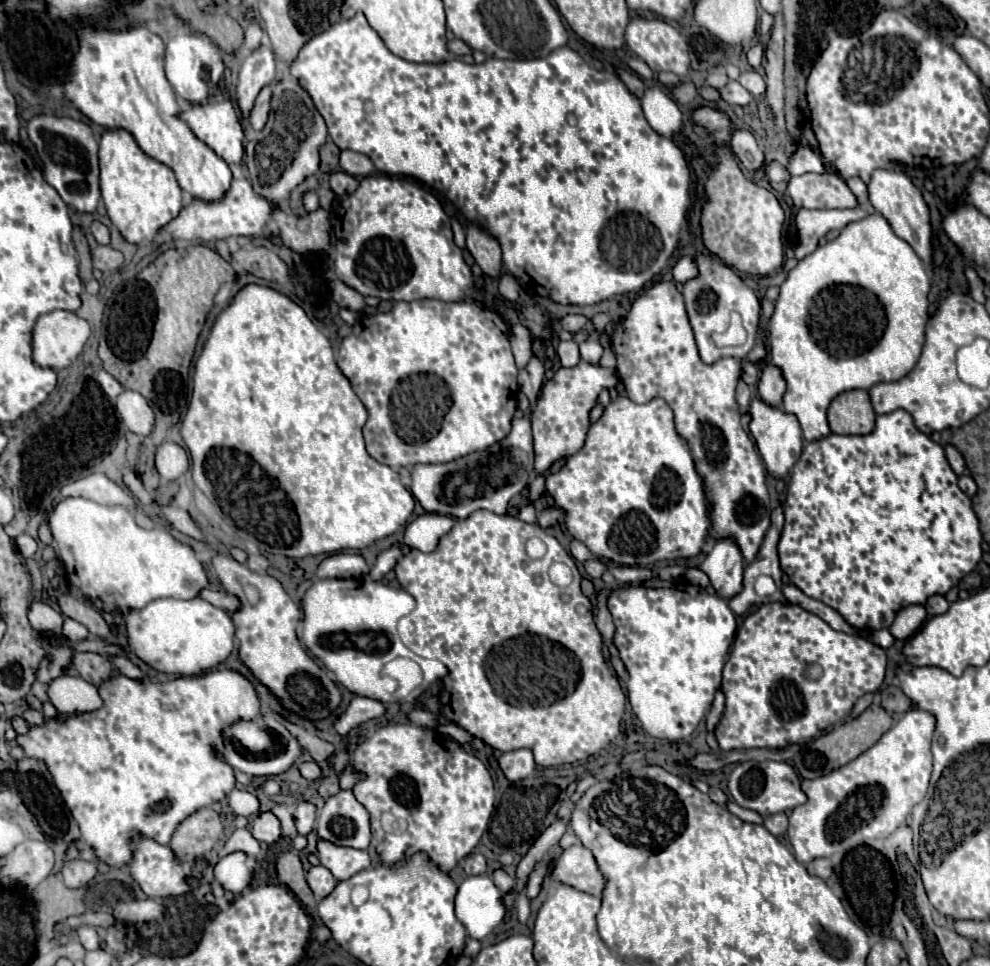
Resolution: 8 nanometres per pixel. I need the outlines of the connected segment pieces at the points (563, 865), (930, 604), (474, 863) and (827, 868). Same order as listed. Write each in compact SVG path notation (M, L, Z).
M574 844L566 848L554 860L550 878L592 896L600 896L604 888L604 880L602 874L598 872L596 860L594 856L590 856L590 850L582 848L582 844Z
M932 596L928 602L926 602L926 612L928 616L936 616L936 614L944 614L948 610L948 602L944 596Z
M470 854L466 858L466 864L464 864L464 872L468 876L476 876L476 874L486 874L488 866L486 866L486 860L482 854Z
M818 858L818 860L812 860L810 864L806 864L806 870L812 876L818 876L818 878L826 880L832 874L832 864L830 864L828 858Z

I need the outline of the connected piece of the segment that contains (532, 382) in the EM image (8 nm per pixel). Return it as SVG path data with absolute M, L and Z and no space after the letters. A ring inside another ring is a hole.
M536 356L528 362L528 366L524 370L520 370L518 374L518 382L520 382L520 388L522 392L528 396L530 400L530 410L536 406L536 398L538 398L538 392L542 388L542 382L544 382L544 364L542 360L538 360Z

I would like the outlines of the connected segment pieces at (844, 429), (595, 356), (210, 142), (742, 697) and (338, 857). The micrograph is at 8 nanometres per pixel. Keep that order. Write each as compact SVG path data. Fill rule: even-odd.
M864 390L838 394L828 408L828 424L834 434L870 434L876 414Z
M586 340L586 342L580 342L580 356L582 360L598 366L600 358L602 358L602 346L598 340Z
M224 84L218 86L218 92L210 96L210 100L204 100L202 104L192 106L190 110L184 110L182 120L188 122L196 138L200 138L208 148L212 148L226 164L238 164L244 158L244 132L240 124L240 116L230 100L230 96L224 92Z
M762 604L748 614L736 632L730 658L722 672L726 708L714 734L722 750L736 748L784 748L818 736L818 732L842 722L866 692L876 692L884 680L886 654L862 636L832 630L822 618L796 604Z
M318 840L318 858L336 876L336 880L348 880L356 872L370 866L366 850L338 846L328 840Z

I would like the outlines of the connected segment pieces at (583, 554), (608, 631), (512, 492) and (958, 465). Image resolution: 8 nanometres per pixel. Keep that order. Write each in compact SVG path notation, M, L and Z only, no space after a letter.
M574 538L570 540L570 554L572 554L578 562L586 562L586 560L590 560L590 558L592 558L592 560L602 560L602 558L598 558L598 556L594 556L580 540L574 540Z
M606 590L600 592L600 596L598 596L598 616L596 616L596 626L598 626L600 634L602 634L602 638L604 638L606 642L612 642L614 630L616 630L616 628L614 628L614 622L612 622L610 612L608 612L608 608L606 608L606 596L608 596Z
M528 414L514 418L512 432L506 440L492 444L488 450L478 450L446 464L414 464L412 468L412 496L426 512L444 514L452 518L468 518L476 510L490 510L506 514L508 502L520 494L532 472L534 448Z
M946 446L946 458L948 458L950 466L954 468L954 472L956 472L958 476L962 476L962 472L964 472L964 460L962 460L962 454L960 454L954 446Z

